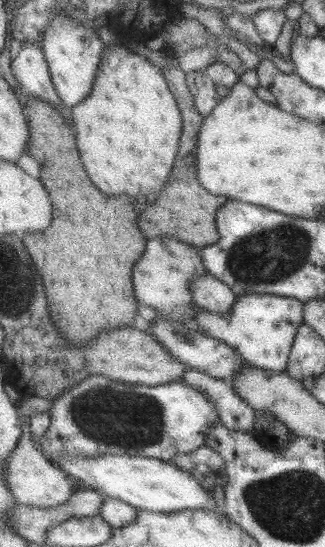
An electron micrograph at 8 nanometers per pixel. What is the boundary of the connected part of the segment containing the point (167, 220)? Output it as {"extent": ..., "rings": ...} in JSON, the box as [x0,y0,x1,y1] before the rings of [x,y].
{"extent":[139,67,228,248],"rings":[[[166,67],[163,69],[170,89],[178,101],[183,115],[183,132],[181,135],[181,149],[177,155],[177,166],[170,175],[169,182],[159,193],[159,198],[149,205],[144,205],[143,213],[139,216],[139,226],[144,229],[147,238],[154,239],[170,236],[182,240],[184,243],[203,248],[217,241],[219,235],[216,226],[216,211],[222,207],[228,198],[222,195],[212,195],[201,186],[198,178],[197,143],[200,125],[204,117],[198,111],[194,96],[187,84],[187,75],[180,67]]]}

